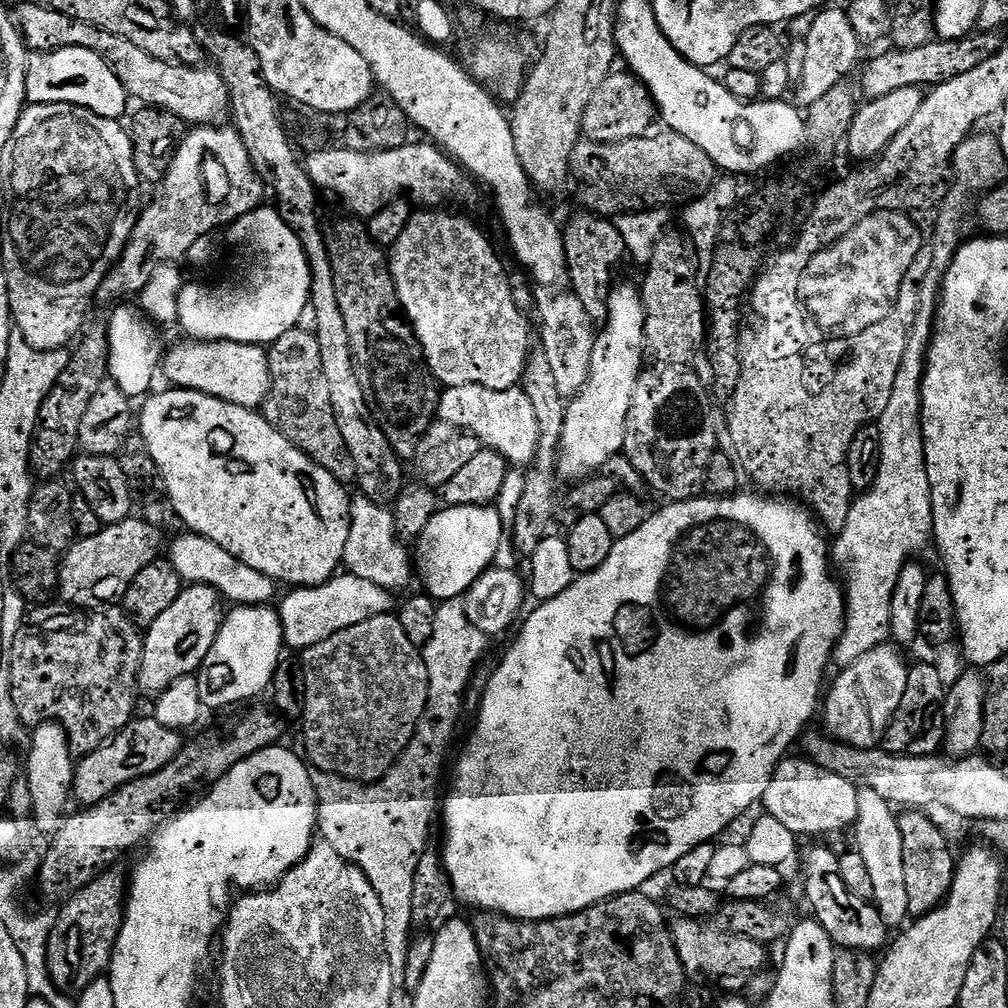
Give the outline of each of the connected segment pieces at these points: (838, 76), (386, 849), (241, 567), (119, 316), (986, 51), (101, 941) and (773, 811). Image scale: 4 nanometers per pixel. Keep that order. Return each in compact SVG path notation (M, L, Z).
M828 6L817 11L810 34L802 40L802 46L804 46L804 65L800 68L800 89L796 92L795 103L807 106L825 97L834 86L841 84L852 67L853 70L857 67L856 59L860 56L862 45L850 26L847 11L843 7Z
M432 704L432 712L424 712L420 719L420 727L418 729L418 744L420 740L420 760L408 760L409 758L401 758L394 762L394 766L388 773L375 784L361 784L359 780L347 780L341 776L335 776L329 772L313 771L310 776L310 786L316 792L316 819L318 821L318 832L321 837L330 846L334 846L334 850L338 850L338 854L342 854L342 858L353 864L358 870L362 870L362 874L366 874L366 878L370 882L370 886L374 886L374 894L378 894L378 898L382 902L382 910L384 911L384 941L386 942L386 958L390 958L390 966L392 967L393 976L400 978L408 968L408 935L414 932L411 922L411 906L413 903L413 881L414 872L418 869L419 859L429 847L428 835L432 832L432 819L438 816L438 796L436 800L436 787L439 786L440 771L444 768L444 759L448 756L448 747L452 744L452 738L457 735L458 730L452 726L452 708L440 708L440 704Z
M185 531L176 541L169 543L166 548L166 559L174 566L185 585L205 584L219 592L225 601L233 600L236 606L268 606L277 599L277 581L266 574L254 570L254 566L246 566L234 554L222 550L218 542L210 542L210 538L200 536L197 532Z
M116 306L108 325L108 374L119 390L129 398L144 398L153 391L152 383L162 368L162 351L157 325L153 324L139 306Z
M984 34L981 40L940 40L919 46L916 50L889 50L876 56L864 69L861 67L860 88L858 92L865 101L886 98L886 94L894 94L896 90L907 88L927 89L929 86L947 86L950 78L958 78L958 74L966 74L977 66L982 66L986 58L994 58L1005 43L1000 34Z
M105 870L94 877L84 888L67 897L64 909L59 909L56 924L50 934L48 946L48 968L54 986L60 992L79 994L84 992L96 979L109 971L112 951L118 942L118 934L124 925L126 907L126 876L117 870Z
M809 759L782 760L767 784L761 805L763 811L797 836L846 831L856 823L859 787Z

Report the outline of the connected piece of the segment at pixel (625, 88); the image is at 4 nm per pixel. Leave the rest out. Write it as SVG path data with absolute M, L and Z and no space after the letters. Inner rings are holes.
M628 70L613 71L605 78L602 86L594 91L594 96L590 99L590 104L586 106L583 120L583 135L587 139L599 144L613 144L614 142L626 142L630 138L649 135L653 131L652 119L656 120L658 111L655 101L643 81Z

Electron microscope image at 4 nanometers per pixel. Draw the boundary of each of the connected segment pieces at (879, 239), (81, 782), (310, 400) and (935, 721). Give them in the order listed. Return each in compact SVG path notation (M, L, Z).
M878 210L864 218L850 234L814 255L810 265L800 270L796 284L800 310L806 308L836 340L844 328L890 328L910 261L908 248L913 253L923 251L922 239L923 232L907 213Z
M155 718L140 719L132 719L127 728L117 732L108 743L88 753L75 765L71 791L75 799L77 796L81 800L81 805L100 804L122 786L134 782L134 778L162 770L162 766L166 766L166 762L173 760L180 752L182 736L179 731L162 726Z
M303 327L292 328L282 338L278 338L267 349L269 372L272 384L268 387L268 396L263 407L268 408L266 418L295 448L299 448L316 461L316 465L325 468L332 477L345 486L355 485L356 471L354 458L350 458L350 450L346 450L346 441L338 431L338 422L334 422L334 406L330 406L330 389L326 386L326 374L322 374L322 354L318 354L318 342L311 331L303 332Z
M916 664L903 677L906 692L898 710L892 715L888 729L882 737L882 748L895 756L933 756L937 755L944 740L944 721L942 709L946 695L946 680L932 664Z

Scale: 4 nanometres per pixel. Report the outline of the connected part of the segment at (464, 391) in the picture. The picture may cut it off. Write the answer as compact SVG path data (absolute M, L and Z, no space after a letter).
M478 386L447 387L440 396L437 408L439 419L458 426L478 437L481 445L498 453L511 465L531 465L537 450L536 421L521 387L494 391Z

